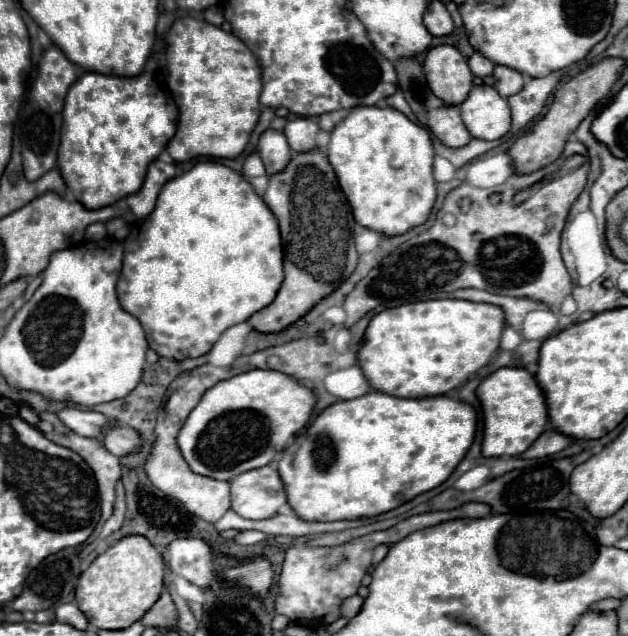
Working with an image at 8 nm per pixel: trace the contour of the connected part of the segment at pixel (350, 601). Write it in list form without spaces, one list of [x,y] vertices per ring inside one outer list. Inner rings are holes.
[[[351,596],[351,598],[345,598],[343,604],[341,604],[341,616],[351,620],[353,616],[357,616],[357,612],[361,610],[361,604],[363,604],[363,598],[361,596]]]

